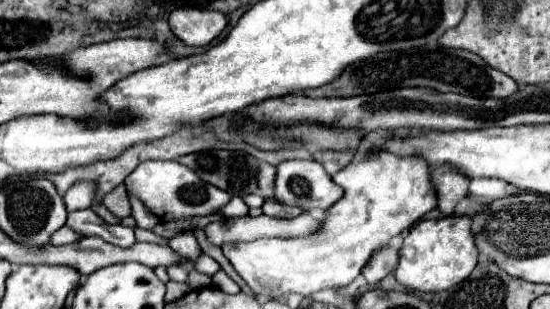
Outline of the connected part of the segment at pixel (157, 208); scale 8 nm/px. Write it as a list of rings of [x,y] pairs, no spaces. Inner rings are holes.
[[[145,161],[129,175],[129,179],[125,179],[125,187],[129,193],[137,195],[161,221],[211,215],[231,199],[227,191],[201,181],[189,167],[177,161]]]

